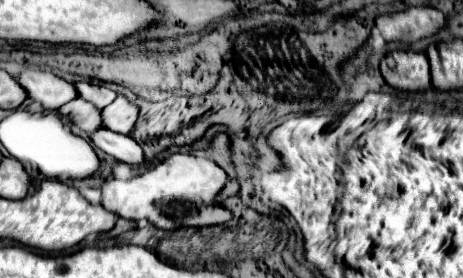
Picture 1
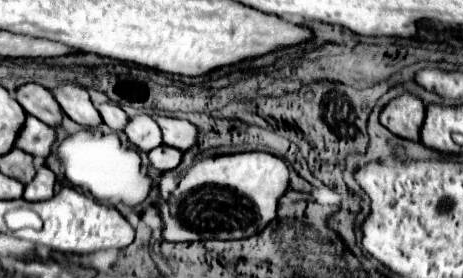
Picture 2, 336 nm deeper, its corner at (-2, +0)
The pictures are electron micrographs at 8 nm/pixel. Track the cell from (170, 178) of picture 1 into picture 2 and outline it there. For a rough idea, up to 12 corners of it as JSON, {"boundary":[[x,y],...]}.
{"boundary":[[282,158],[196,162],[158,208],[168,242],[262,232],[290,190]]}

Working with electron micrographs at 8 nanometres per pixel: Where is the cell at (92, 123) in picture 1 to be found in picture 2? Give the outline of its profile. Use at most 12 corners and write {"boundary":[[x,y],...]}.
{"boundary":[[150,114],[132,116],[124,134],[142,152],[162,144]]}

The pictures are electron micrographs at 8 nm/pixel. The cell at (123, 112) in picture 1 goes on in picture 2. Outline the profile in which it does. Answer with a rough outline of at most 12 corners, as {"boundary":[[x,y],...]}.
{"boundary":[[152,116],[164,144],[182,152],[196,144],[198,128],[188,120]]}

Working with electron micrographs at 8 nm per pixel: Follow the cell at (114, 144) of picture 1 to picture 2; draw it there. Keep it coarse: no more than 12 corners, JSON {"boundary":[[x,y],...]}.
{"boundary":[[162,144],[148,152],[154,168],[174,170],[182,162],[182,150]]}

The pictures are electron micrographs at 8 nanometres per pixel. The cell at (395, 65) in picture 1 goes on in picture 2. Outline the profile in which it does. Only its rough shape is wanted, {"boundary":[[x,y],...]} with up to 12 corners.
{"boundary":[[404,94],[380,114],[380,124],[406,140],[420,140],[426,106]]}

